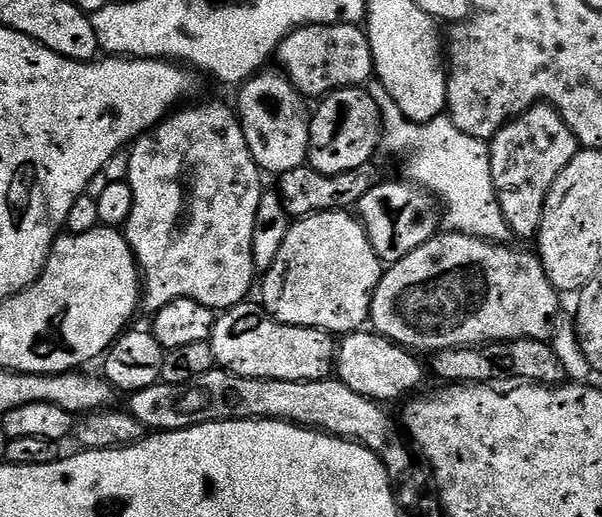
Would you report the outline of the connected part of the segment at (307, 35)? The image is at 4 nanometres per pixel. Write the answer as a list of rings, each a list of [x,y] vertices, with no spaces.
[[[302,25],[279,45],[278,61],[278,68],[307,99],[322,99],[339,89],[366,86],[375,71],[371,44],[359,25]]]

